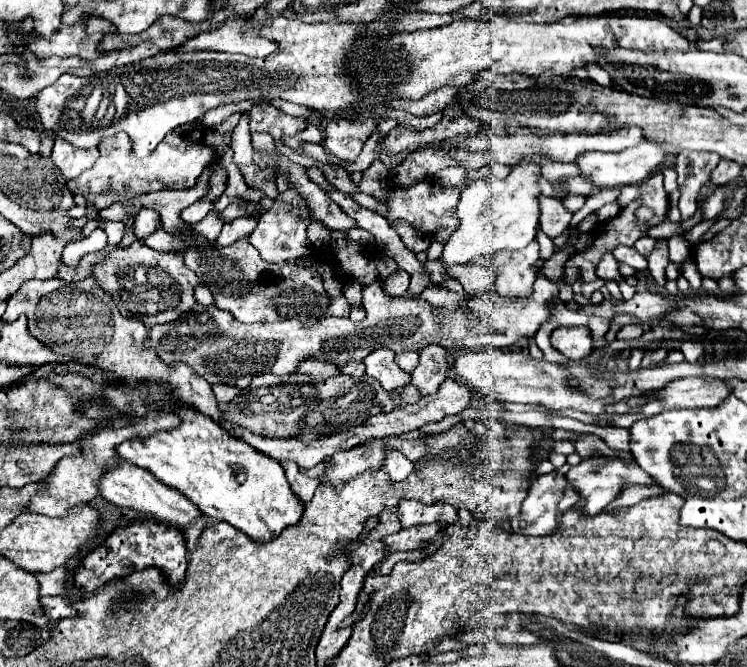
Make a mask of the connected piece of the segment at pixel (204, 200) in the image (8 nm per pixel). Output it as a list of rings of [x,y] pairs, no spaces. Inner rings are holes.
[[[202,197],[190,207],[187,207],[182,211],[180,217],[187,223],[187,224],[196,224],[201,221],[208,213],[213,209],[216,200],[211,201],[208,200],[208,197]]]

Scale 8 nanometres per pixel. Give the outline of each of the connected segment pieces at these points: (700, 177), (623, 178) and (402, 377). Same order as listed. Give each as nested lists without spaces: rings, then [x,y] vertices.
[[[682,151],[676,157],[676,173],[678,173],[678,189],[680,189],[680,223],[694,217],[698,207],[698,193],[702,185],[710,179],[712,169],[718,165],[720,157],[716,153],[700,153],[700,151]]]
[[[642,141],[638,147],[622,149],[616,153],[604,153],[604,151],[586,151],[582,153],[574,163],[580,171],[580,177],[592,181],[594,187],[622,187],[622,185],[636,185],[642,183],[650,173],[654,173],[660,163],[664,161],[664,151],[658,143]]]
[[[378,349],[372,351],[366,359],[366,373],[374,379],[380,381],[380,385],[386,391],[394,391],[398,387],[404,387],[410,381],[410,373],[402,371],[396,361],[394,361],[394,353],[390,349]]]

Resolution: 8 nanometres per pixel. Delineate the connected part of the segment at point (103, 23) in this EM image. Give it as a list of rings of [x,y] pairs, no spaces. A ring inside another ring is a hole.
[[[90,17],[86,21],[86,29],[88,33],[104,33],[104,35],[116,33],[116,27],[108,19],[102,19],[102,17]]]

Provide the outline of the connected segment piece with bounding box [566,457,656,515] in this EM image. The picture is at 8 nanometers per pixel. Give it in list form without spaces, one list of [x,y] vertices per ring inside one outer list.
[[[592,457],[592,459],[586,459],[582,461],[580,465],[572,467],[566,475],[568,483],[576,487],[580,499],[576,503],[578,509],[582,509],[586,515],[596,515],[600,513],[610,501],[614,501],[622,487],[626,483],[630,485],[654,485],[654,477],[650,477],[648,473],[644,473],[640,469],[640,465],[636,465],[636,461],[622,461],[620,457]]]

